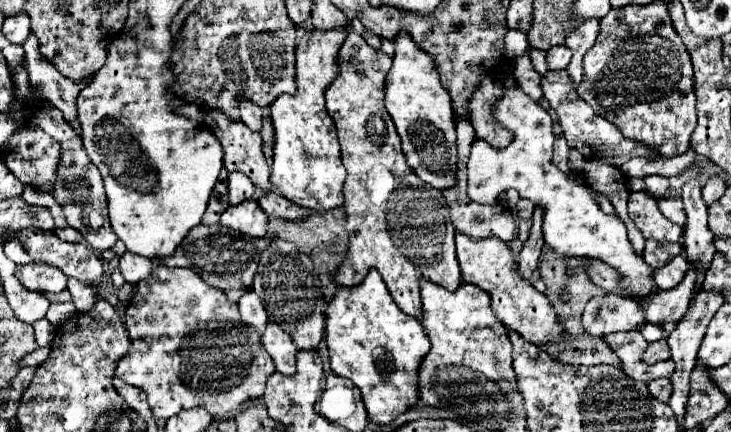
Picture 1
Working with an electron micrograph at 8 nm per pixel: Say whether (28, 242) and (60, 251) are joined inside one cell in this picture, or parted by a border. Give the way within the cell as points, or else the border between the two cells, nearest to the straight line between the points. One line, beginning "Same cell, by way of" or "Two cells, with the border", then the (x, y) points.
Same cell, by way of (56, 242)

